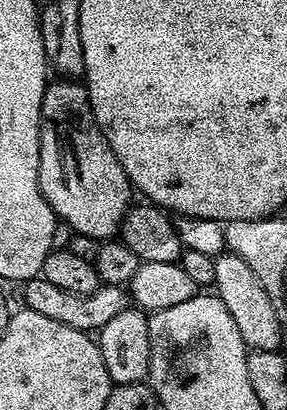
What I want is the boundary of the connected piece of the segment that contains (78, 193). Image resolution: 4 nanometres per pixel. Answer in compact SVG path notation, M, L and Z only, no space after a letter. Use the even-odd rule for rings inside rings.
M55 79L48 84L41 99L39 120L39 190L56 218L71 229L72 234L89 236L98 243L114 238L123 228L123 216L132 204L133 186L125 175L117 155L104 139L95 123L86 84L75 79Z

